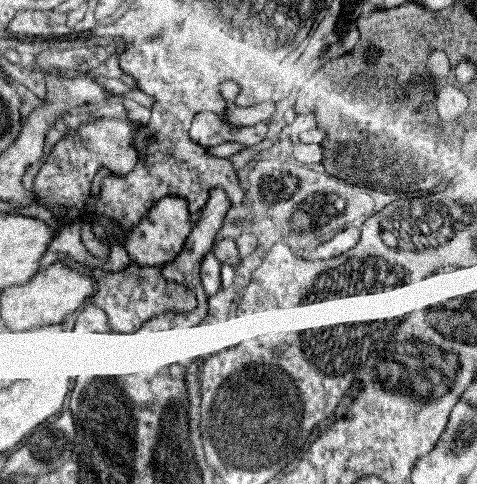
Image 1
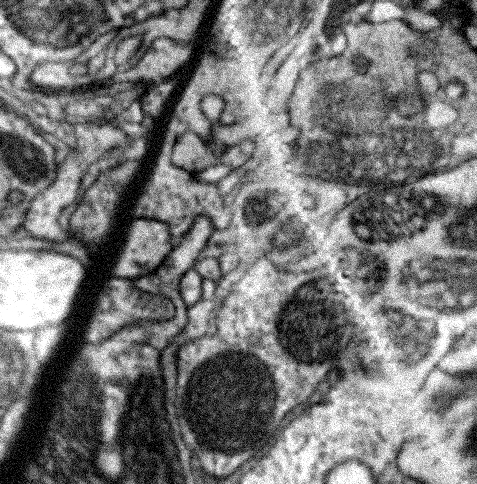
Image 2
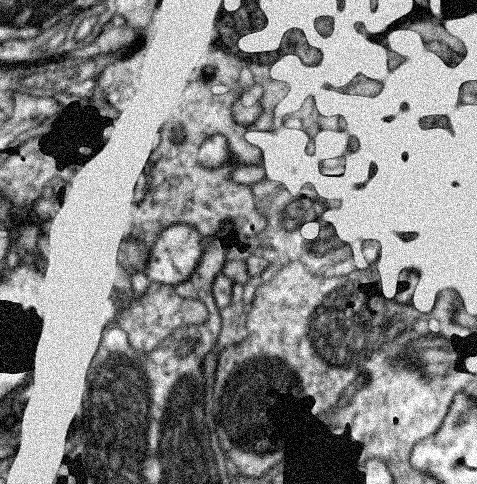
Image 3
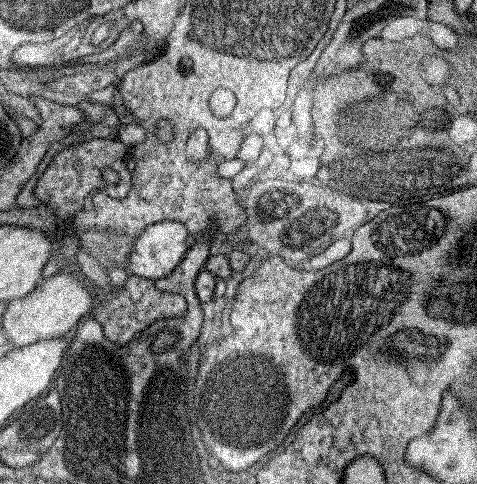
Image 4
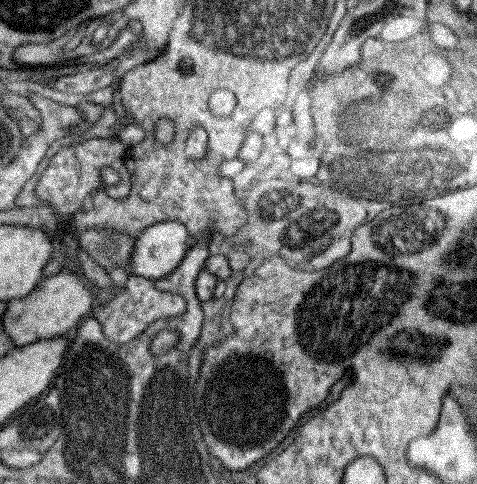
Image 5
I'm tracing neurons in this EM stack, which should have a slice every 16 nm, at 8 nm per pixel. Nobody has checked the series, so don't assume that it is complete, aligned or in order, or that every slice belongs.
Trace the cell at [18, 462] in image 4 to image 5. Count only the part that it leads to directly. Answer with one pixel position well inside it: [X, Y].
[16, 460]

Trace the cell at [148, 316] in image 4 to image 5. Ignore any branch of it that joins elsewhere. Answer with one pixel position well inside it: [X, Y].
[125, 318]

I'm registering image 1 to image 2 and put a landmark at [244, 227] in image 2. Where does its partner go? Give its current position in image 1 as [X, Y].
[260, 205]

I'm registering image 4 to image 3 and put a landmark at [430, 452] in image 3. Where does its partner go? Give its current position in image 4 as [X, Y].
[424, 450]

